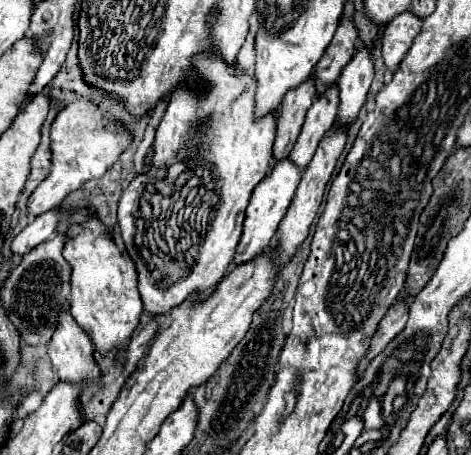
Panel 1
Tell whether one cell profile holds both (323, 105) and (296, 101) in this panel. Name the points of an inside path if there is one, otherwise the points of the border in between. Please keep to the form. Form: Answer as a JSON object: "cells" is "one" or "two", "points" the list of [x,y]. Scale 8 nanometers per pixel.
{"cells":"two","points":[[289,157],[304,125],[307,111],[318,94]]}

